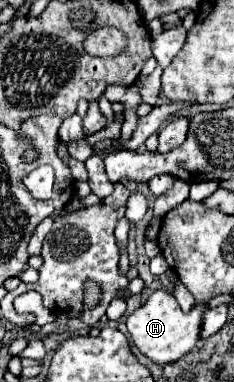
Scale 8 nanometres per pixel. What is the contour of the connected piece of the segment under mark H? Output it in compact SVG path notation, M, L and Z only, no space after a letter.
M155 290L145 300L145 304L141 304L135 312L127 316L127 330L131 334L133 344L141 350L141 354L149 356L157 364L167 364L167 362L179 360L197 344L201 336L201 326L203 326L203 314L207 310L209 310L209 304L197 302L193 310L185 314L171 292Z

